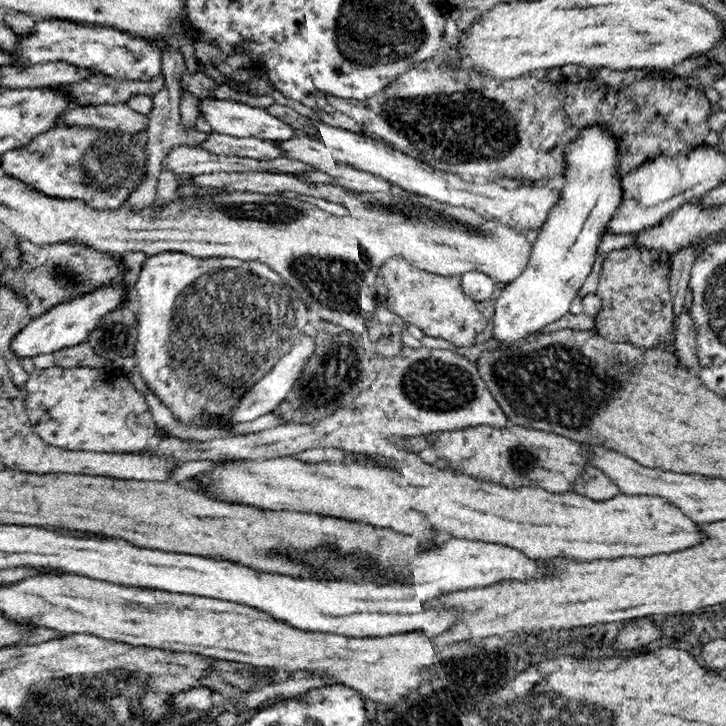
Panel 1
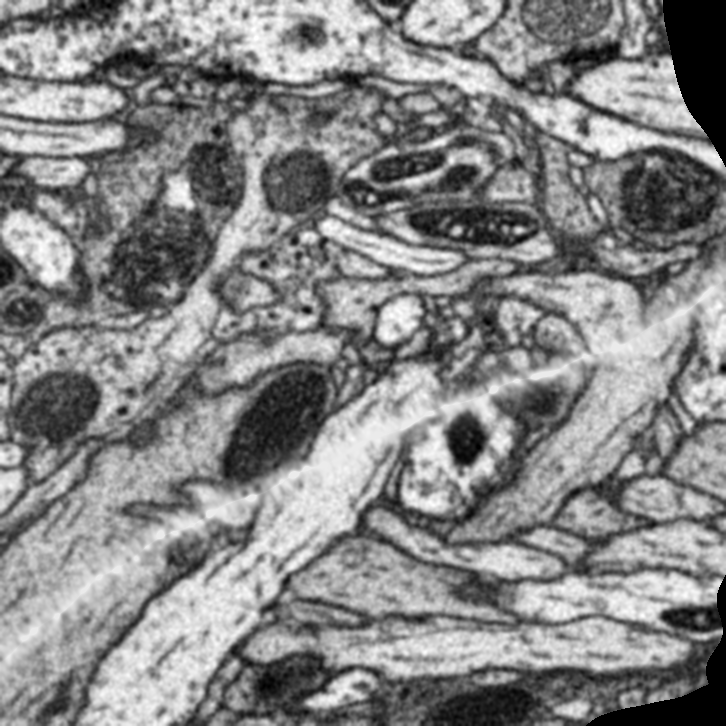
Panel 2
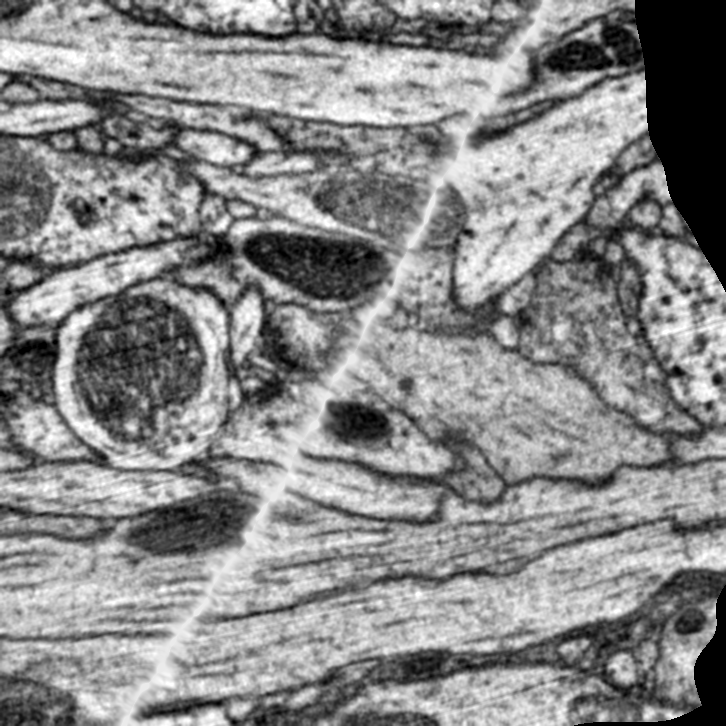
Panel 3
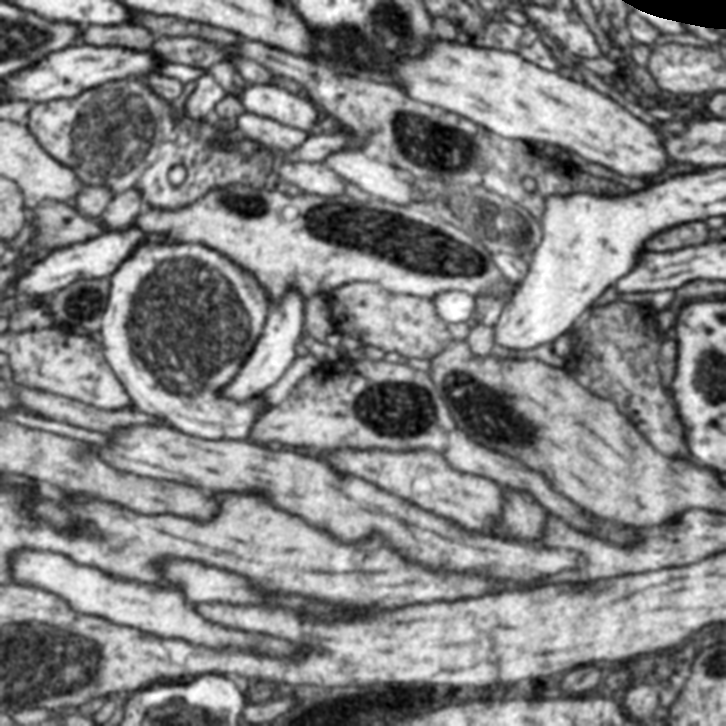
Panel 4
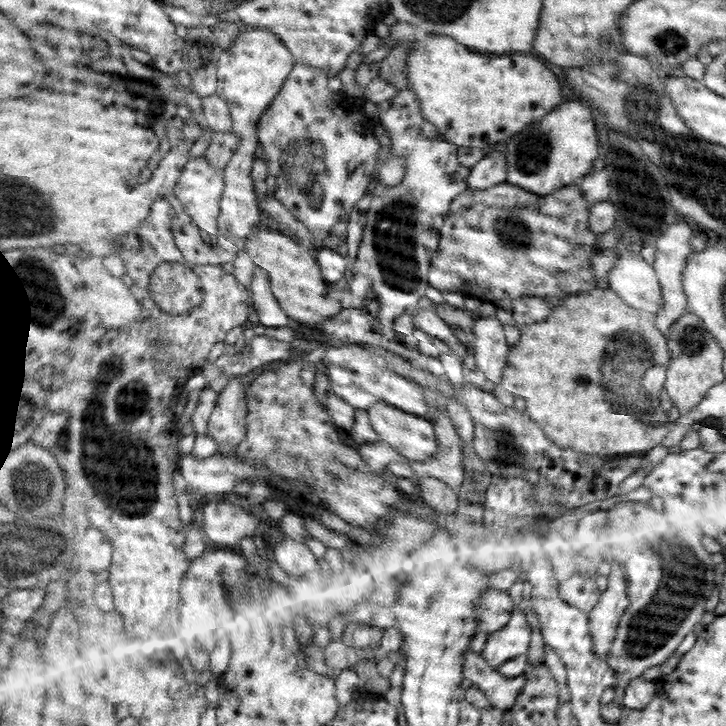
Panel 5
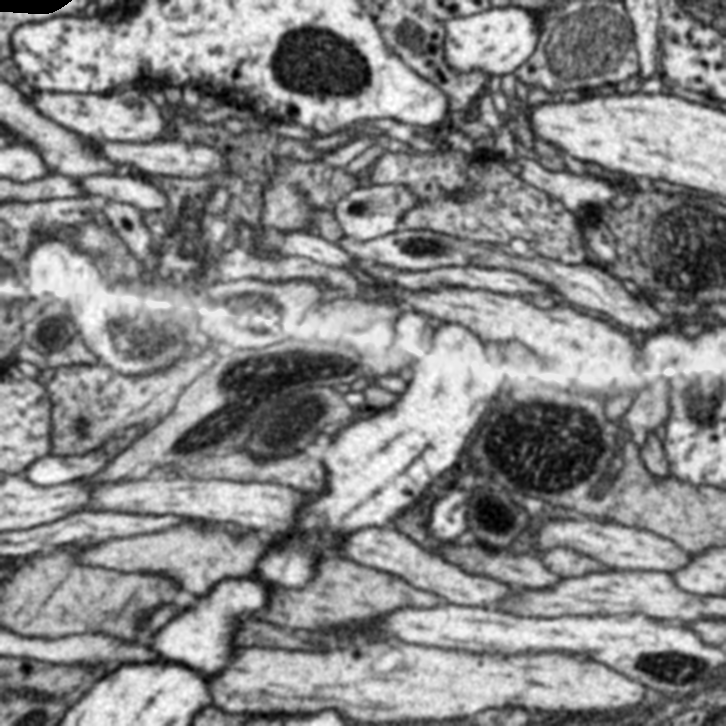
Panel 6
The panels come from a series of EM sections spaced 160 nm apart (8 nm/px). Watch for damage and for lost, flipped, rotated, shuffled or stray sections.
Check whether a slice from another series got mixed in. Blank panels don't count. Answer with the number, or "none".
5

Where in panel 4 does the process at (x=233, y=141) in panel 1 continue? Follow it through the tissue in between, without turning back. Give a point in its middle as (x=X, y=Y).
(x=270, y=133)

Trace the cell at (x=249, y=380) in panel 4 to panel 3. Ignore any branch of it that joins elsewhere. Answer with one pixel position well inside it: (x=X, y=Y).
(x=247, y=317)

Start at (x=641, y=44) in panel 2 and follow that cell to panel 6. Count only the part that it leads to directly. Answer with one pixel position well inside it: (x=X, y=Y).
(x=642, y=4)

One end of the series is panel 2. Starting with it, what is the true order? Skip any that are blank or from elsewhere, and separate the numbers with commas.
2, 6, 1, 4, 3

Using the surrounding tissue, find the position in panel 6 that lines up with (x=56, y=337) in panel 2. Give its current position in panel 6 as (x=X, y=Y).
(x=84, y=356)

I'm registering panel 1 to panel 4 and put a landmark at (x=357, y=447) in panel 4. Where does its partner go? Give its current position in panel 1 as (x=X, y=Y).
(x=397, y=420)

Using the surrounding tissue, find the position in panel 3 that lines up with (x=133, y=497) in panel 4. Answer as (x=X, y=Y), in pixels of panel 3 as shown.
(x=85, y=543)

